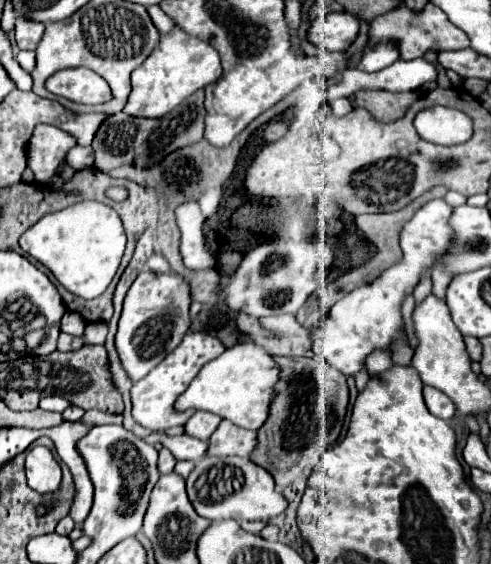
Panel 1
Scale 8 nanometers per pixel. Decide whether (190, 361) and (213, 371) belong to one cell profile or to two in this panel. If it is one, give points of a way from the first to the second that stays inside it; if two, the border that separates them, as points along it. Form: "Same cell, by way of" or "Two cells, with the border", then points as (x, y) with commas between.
Two cells, with the border (195, 411), (194, 409), (187, 409), (186, 411), (176, 410), (176, 400), (187, 390), (190, 382), (194, 381), (202, 366), (221, 356), (227, 349)

